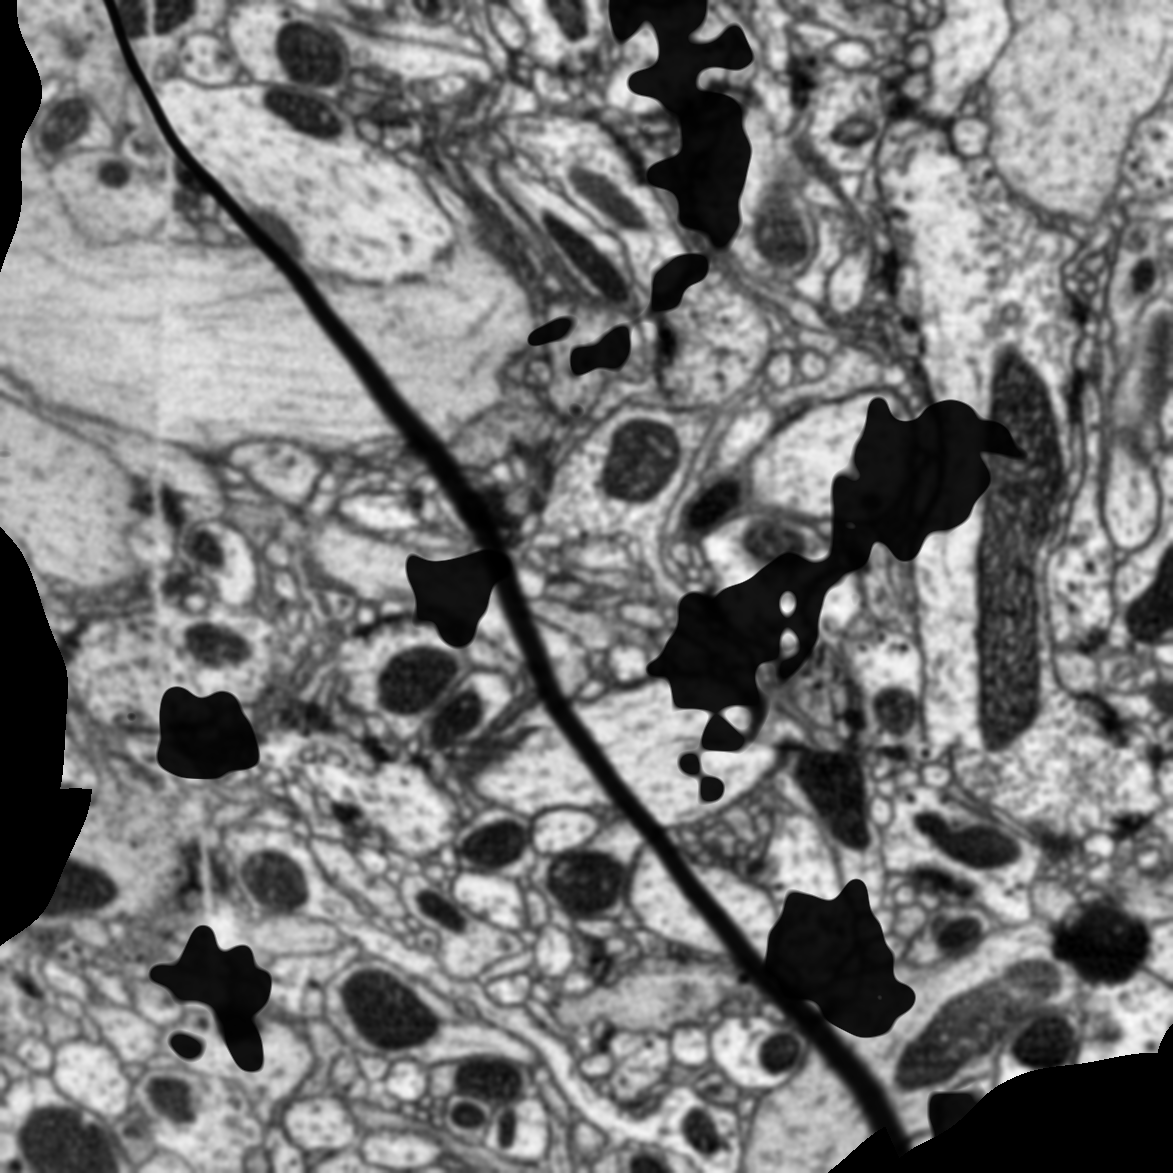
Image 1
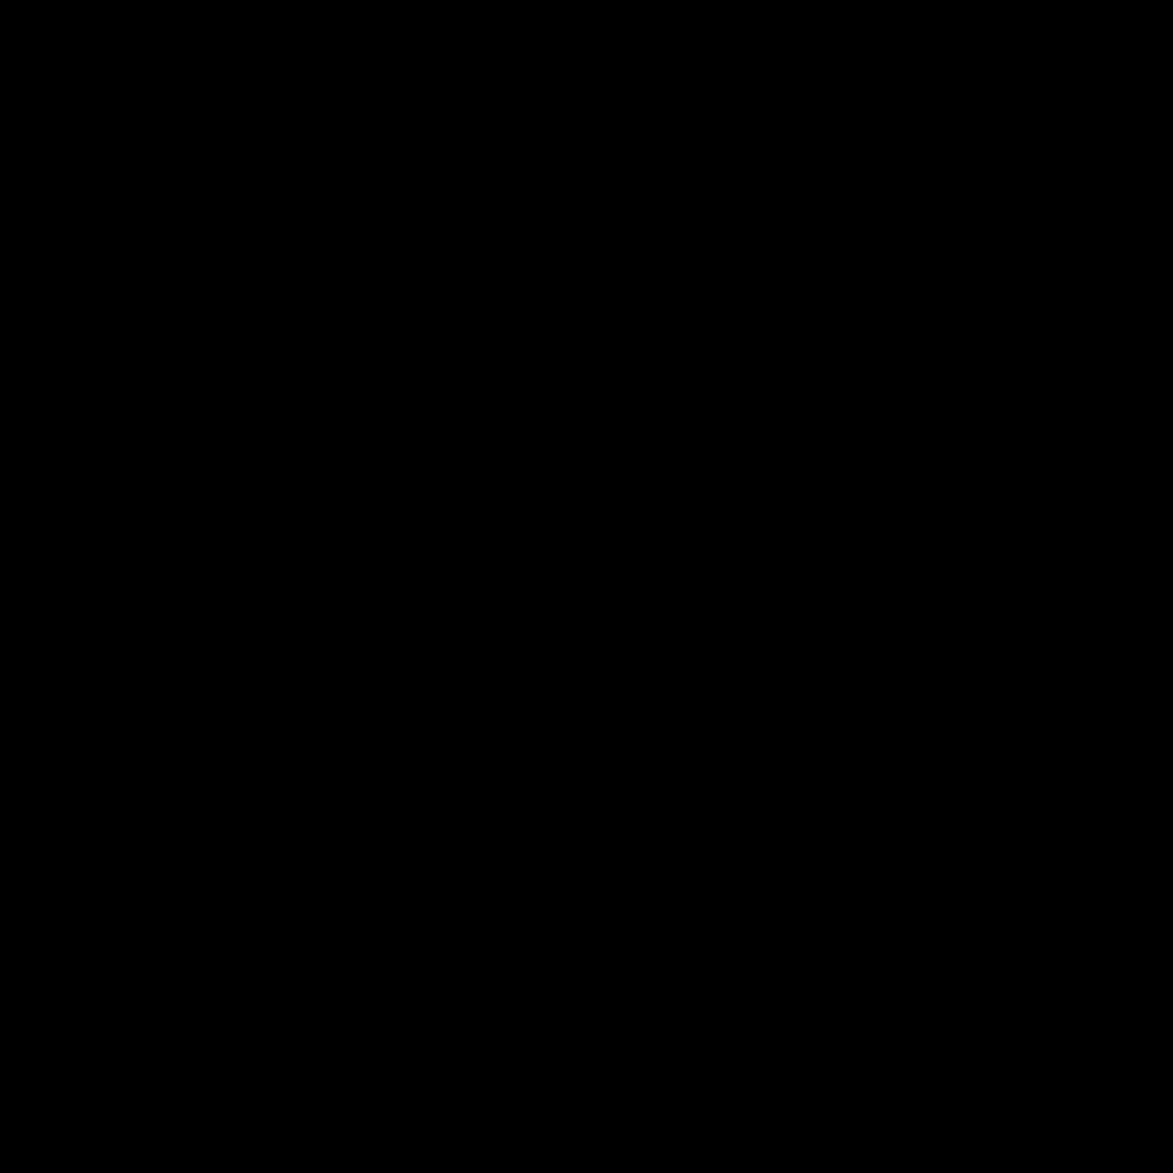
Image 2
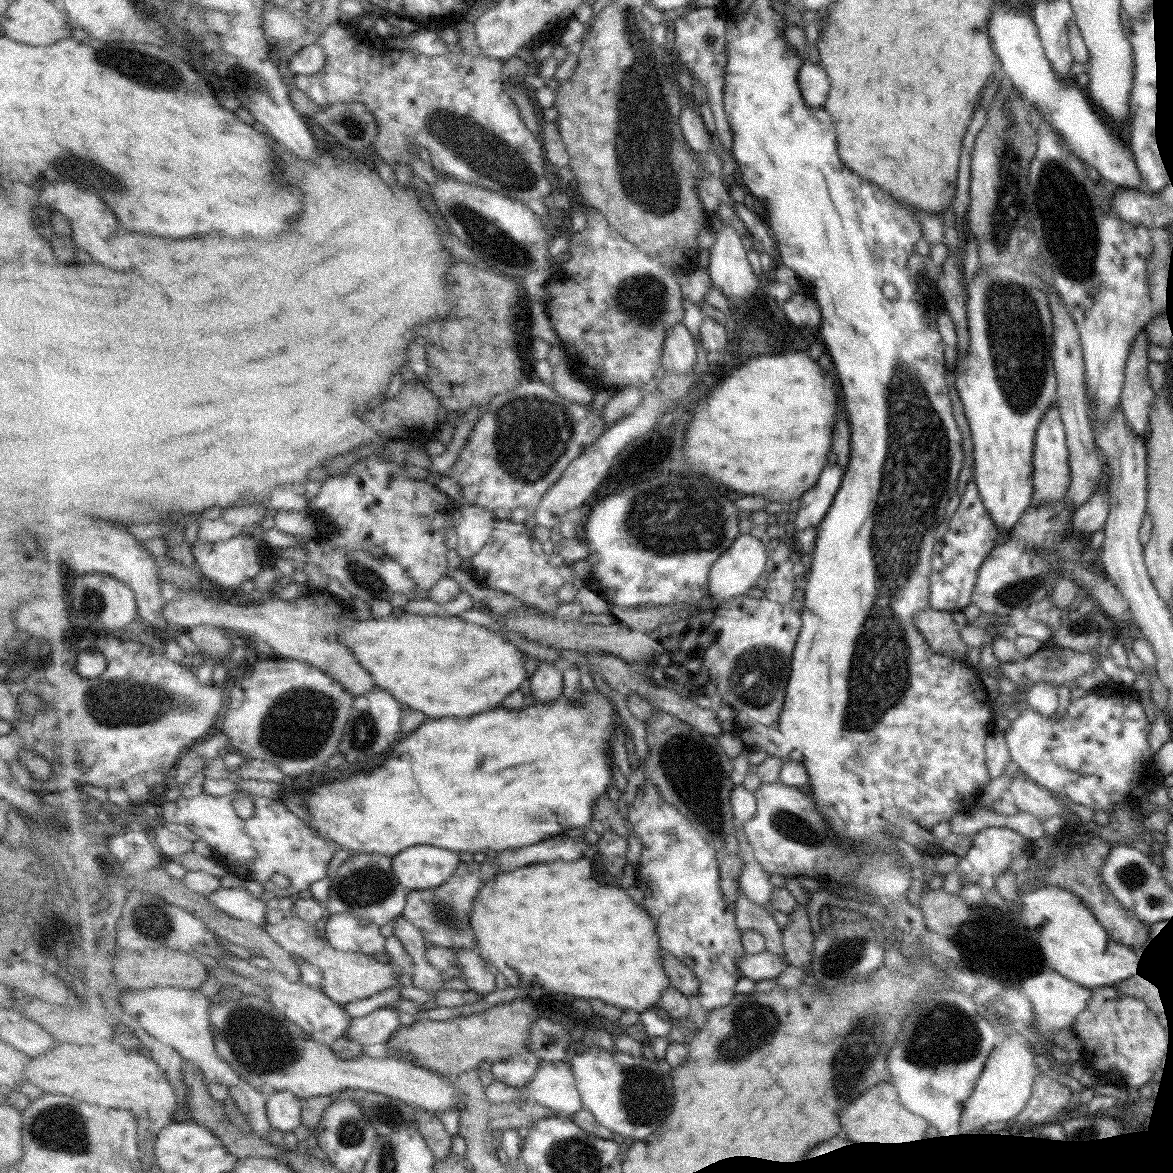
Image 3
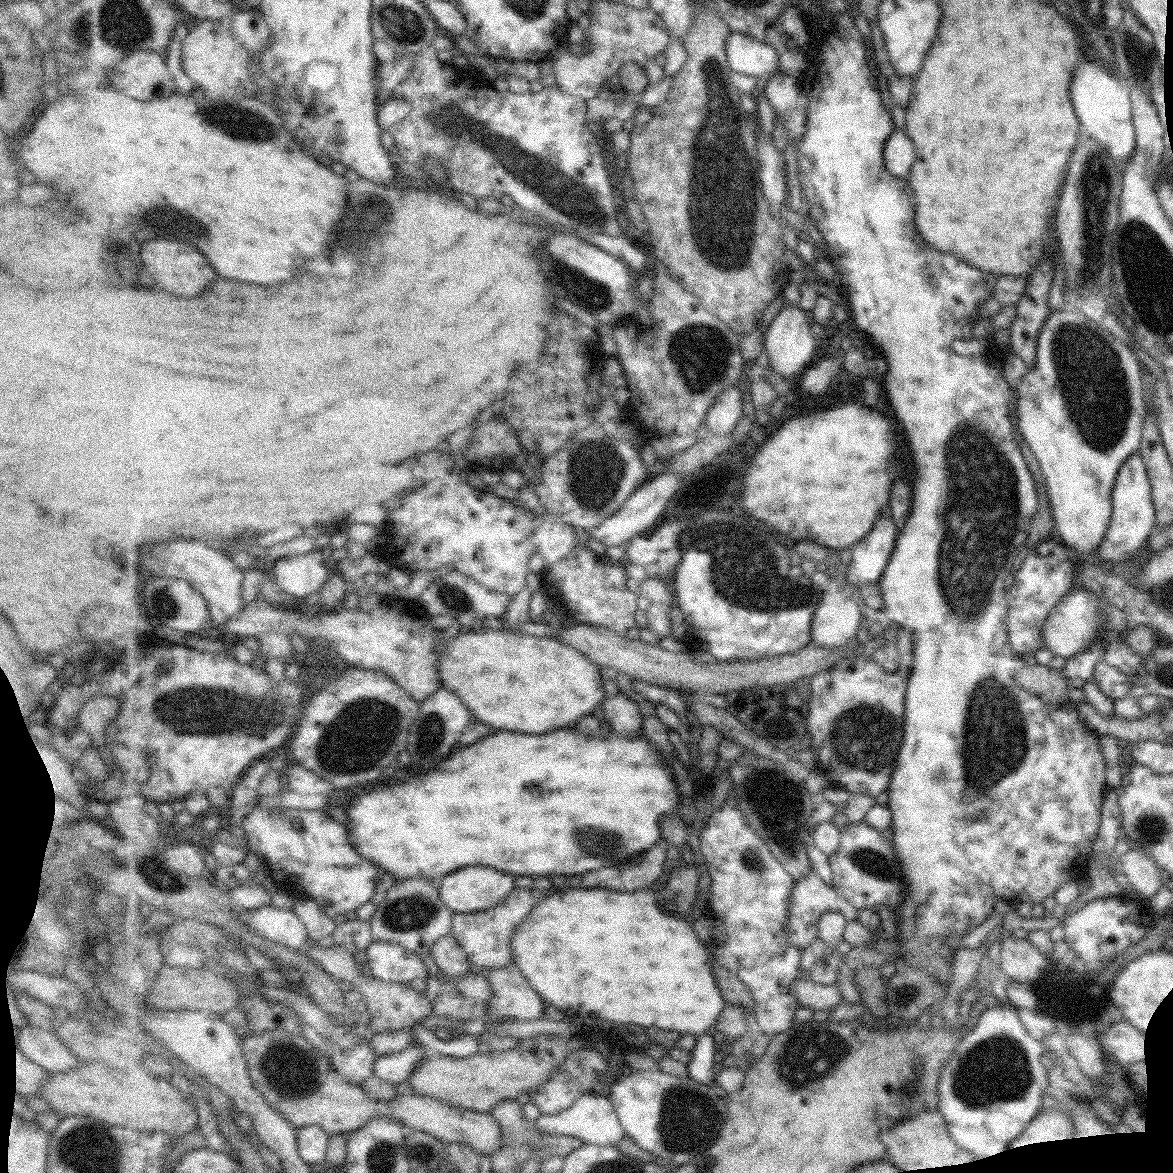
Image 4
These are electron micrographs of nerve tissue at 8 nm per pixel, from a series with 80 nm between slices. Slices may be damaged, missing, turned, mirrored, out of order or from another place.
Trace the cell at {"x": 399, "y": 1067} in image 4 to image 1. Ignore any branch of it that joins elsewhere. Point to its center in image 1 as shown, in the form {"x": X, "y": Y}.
{"x": 515, "y": 990}

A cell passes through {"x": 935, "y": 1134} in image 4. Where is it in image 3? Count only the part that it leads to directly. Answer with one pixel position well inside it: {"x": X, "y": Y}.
{"x": 877, "y": 1120}

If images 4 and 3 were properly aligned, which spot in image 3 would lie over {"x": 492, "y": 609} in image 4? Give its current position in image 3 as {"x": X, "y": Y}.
{"x": 416, "y": 598}

